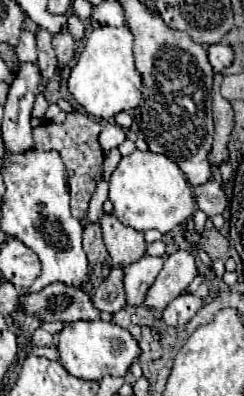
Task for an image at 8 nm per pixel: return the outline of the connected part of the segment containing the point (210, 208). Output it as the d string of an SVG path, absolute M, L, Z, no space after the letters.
M208 180L206 184L200 184L194 188L194 196L196 196L196 204L198 208L208 216L216 216L216 214L222 214L228 200L226 200L226 194L222 190L222 186L216 182L216 180Z

